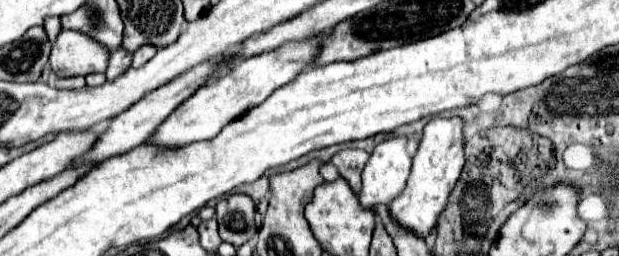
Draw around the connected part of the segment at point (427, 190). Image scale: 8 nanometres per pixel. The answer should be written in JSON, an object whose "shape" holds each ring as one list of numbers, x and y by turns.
{"shape":[[431,118,427,126,423,128,423,138,419,142,417,154,413,156,413,168,411,176,407,180,405,192,389,204,391,214,407,228,411,228,419,238,425,238,429,234,429,228,437,224,439,214,443,212,447,198,459,180,459,174,465,164,465,152,463,152,463,120,453,118]]}

